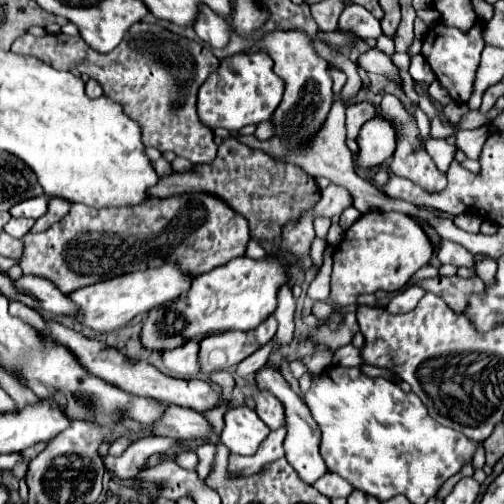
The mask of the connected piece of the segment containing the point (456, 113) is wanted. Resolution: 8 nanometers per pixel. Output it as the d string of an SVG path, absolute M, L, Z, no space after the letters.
M452 101L452 103L448 103L448 105L444 107L444 113L448 115L448 119L452 119L454 125L458 125L460 119L462 119L468 111L470 111L470 107L468 107L466 103L456 103L456 101Z

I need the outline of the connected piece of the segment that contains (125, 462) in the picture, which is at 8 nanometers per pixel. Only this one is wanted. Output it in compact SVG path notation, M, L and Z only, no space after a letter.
M148 437L148 439L136 441L134 445L130 445L130 449L122 457L106 455L104 465L116 477L128 479L144 469L150 455L164 453L166 449L172 449L174 443L176 443L176 439L170 439L170 437Z

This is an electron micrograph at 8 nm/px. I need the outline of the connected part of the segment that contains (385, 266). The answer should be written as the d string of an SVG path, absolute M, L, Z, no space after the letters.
M372 211L360 215L360 219L344 233L342 241L332 253L332 293L330 301L344 307L356 301L362 293L374 293L378 289L398 291L406 281L424 265L428 265L434 249L418 219L398 211Z

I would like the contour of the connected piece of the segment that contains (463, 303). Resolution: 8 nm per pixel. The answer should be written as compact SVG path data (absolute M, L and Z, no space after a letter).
M432 277L418 281L418 285L424 285L430 293L442 297L456 313L462 313L470 305L470 297L484 293L484 283L478 277L464 279L464 277Z

